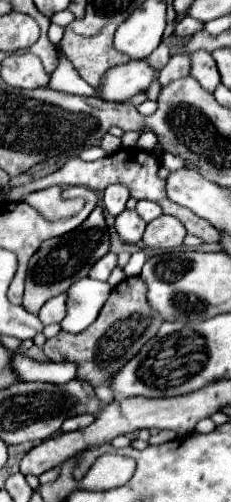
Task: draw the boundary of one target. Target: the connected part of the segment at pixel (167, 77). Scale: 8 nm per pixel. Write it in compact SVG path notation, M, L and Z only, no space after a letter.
M173 55L169 59L169 63L159 71L159 83L161 83L161 87L165 87L171 81L177 81L185 75L189 75L189 57L187 55Z

